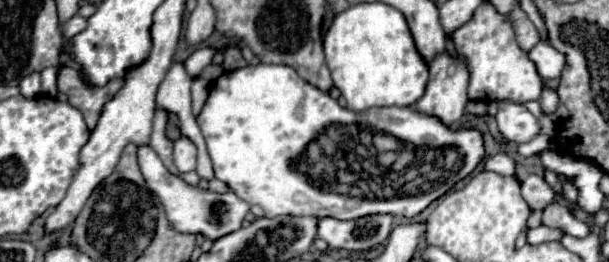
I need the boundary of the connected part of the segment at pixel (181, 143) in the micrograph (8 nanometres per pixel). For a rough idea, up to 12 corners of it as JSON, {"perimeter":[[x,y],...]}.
{"perimeter":[[188,137],[174,141],[178,171],[196,169],[196,145]]}

